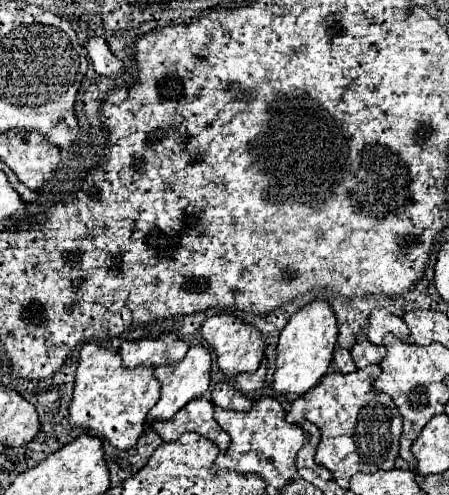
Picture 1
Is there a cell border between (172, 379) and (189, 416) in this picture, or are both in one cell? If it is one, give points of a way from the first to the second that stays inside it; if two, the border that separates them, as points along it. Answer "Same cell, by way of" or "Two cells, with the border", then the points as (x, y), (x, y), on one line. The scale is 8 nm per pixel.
Two cells, with the border (150, 427), (153, 425), (153, 422), (159, 420), (167, 421), (175, 417), (176, 413), (179, 413), (180, 409), (183, 409), (190, 401), (201, 398)

